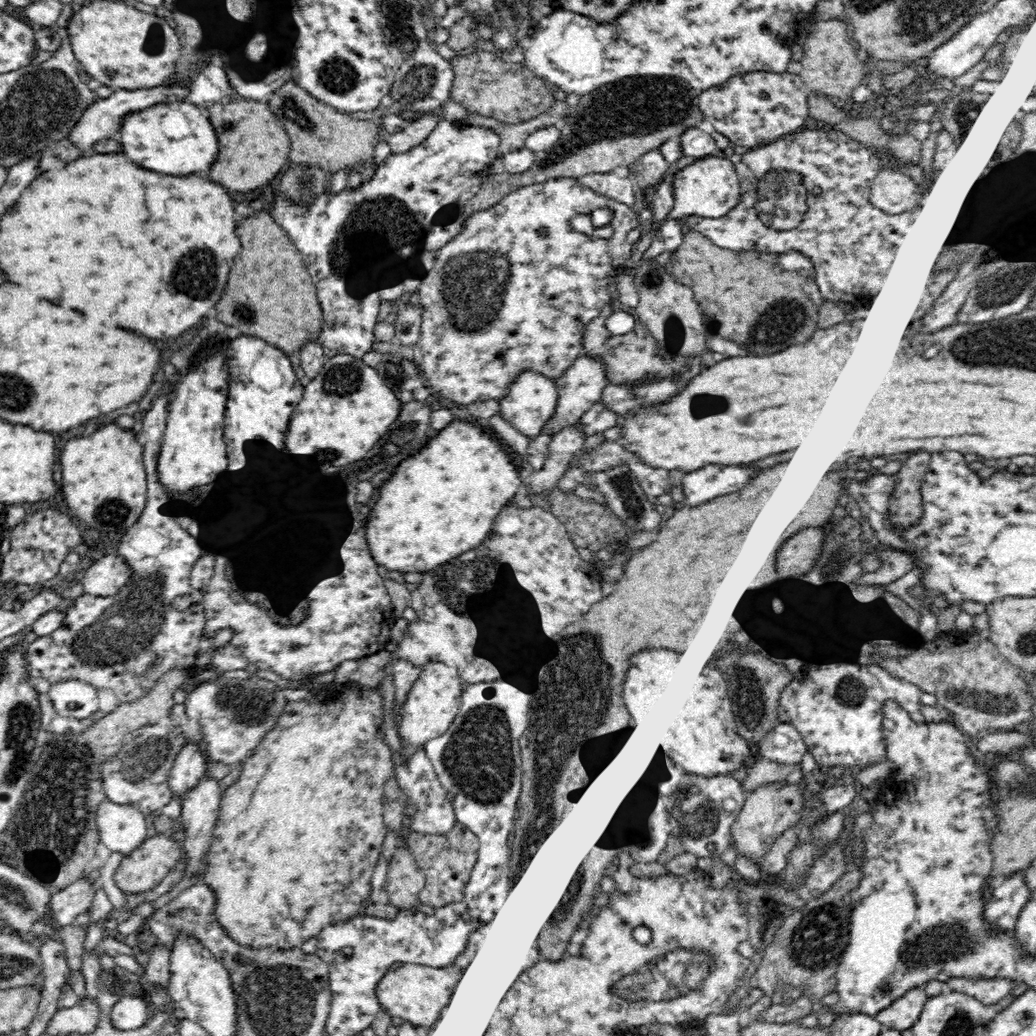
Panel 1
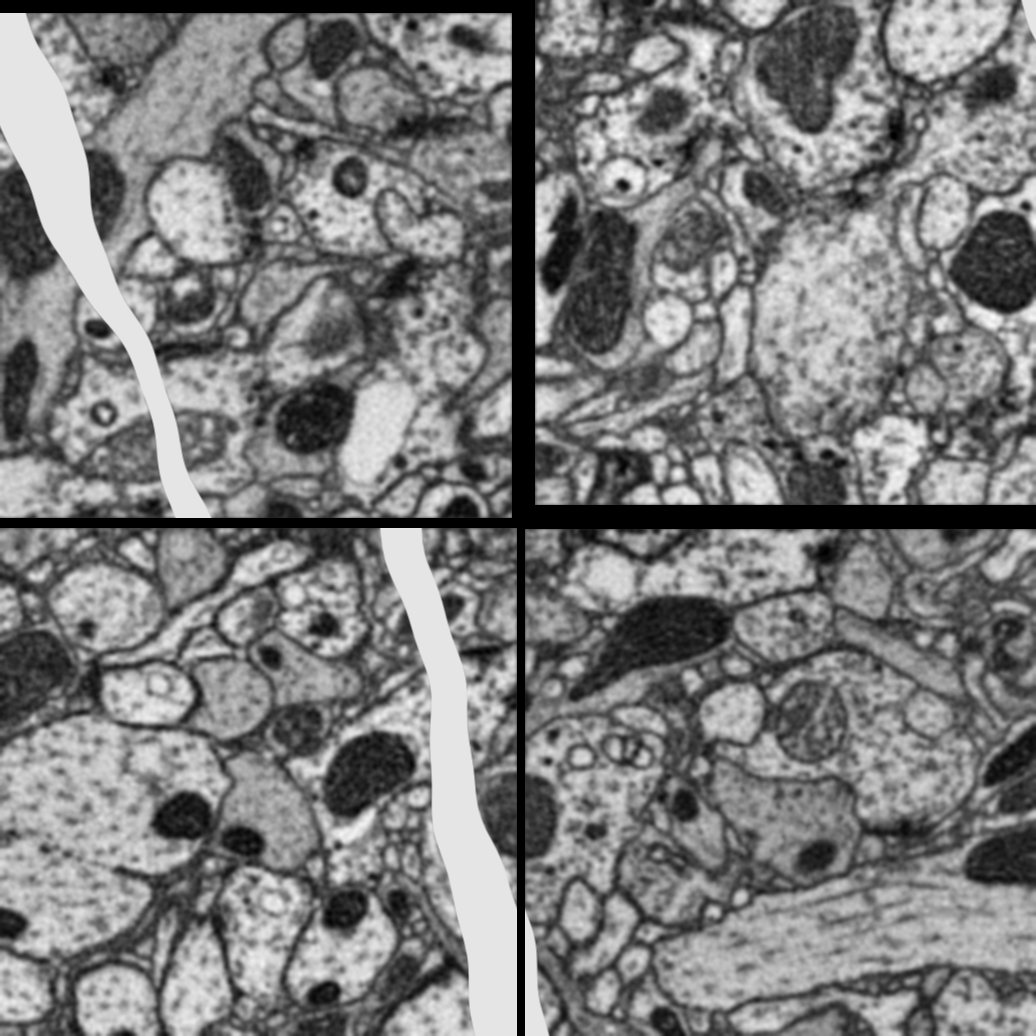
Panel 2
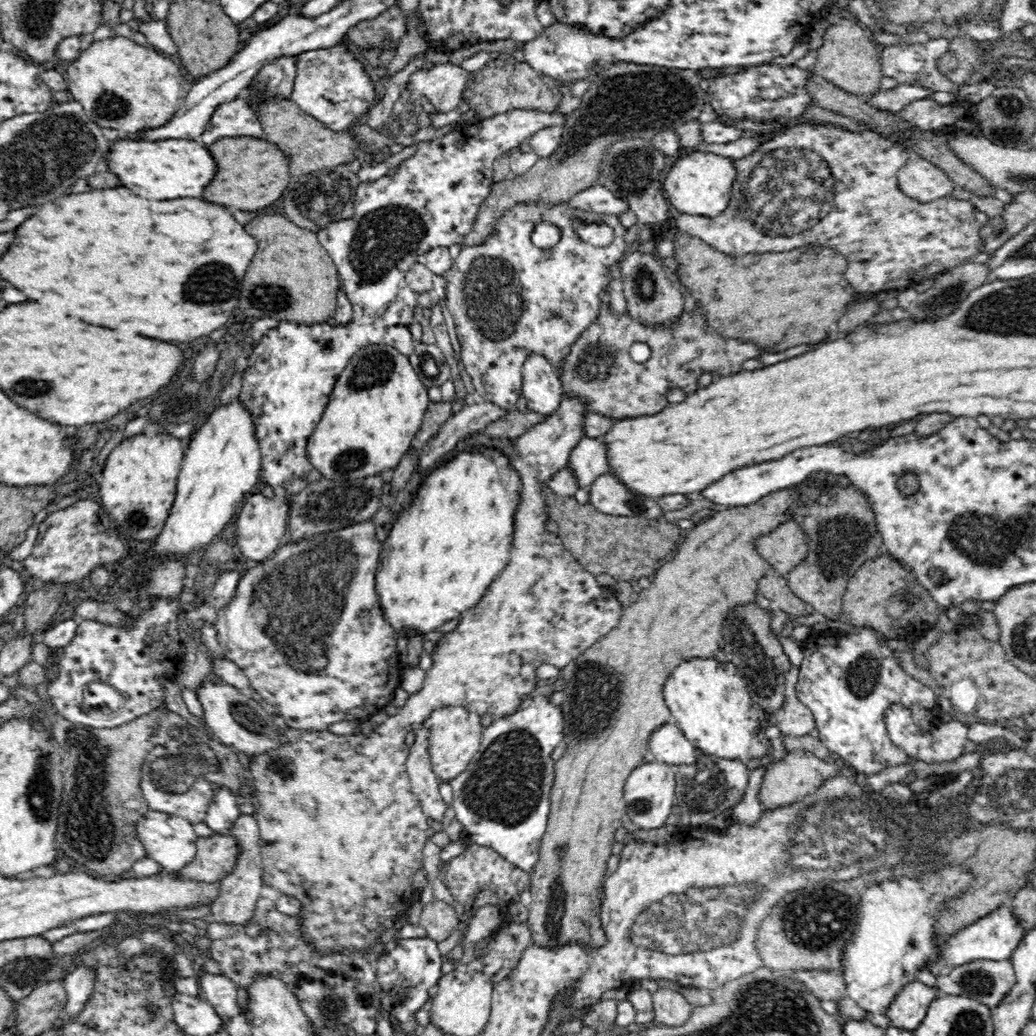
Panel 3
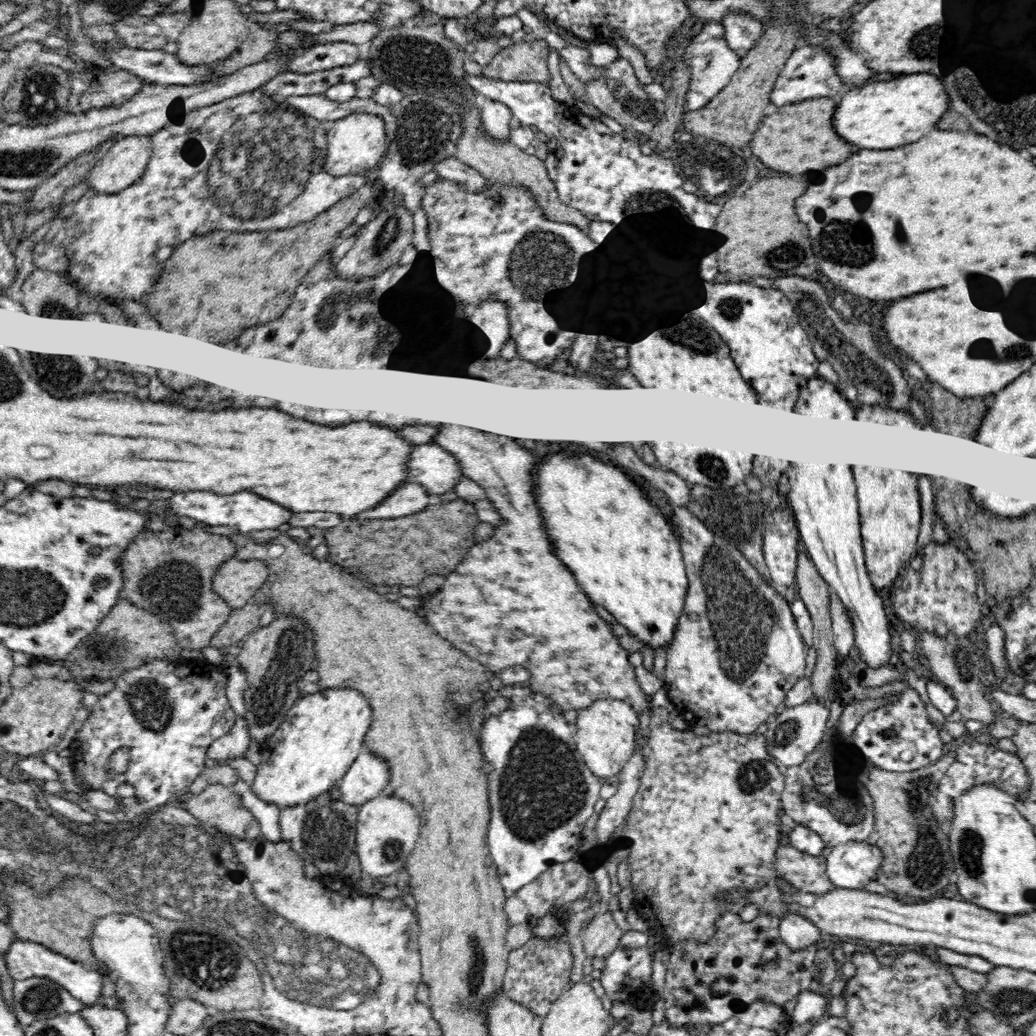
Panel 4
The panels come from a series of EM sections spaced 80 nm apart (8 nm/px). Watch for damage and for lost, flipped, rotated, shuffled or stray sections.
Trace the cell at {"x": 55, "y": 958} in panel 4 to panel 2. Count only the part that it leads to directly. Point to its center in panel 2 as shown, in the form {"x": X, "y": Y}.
{"x": 494, "y": 416}

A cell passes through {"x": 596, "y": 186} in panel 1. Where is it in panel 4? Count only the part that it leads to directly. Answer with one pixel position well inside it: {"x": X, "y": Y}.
{"x": 451, "y": 168}

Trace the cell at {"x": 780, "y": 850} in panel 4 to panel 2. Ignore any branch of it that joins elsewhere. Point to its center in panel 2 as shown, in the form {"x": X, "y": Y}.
{"x": 698, "y": 353}

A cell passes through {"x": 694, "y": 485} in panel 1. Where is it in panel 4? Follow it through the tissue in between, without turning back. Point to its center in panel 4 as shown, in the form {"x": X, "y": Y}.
{"x": 24, "y": 579}

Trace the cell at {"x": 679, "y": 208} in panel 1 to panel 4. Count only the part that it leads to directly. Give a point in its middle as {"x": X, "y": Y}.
{"x": 355, "y": 144}

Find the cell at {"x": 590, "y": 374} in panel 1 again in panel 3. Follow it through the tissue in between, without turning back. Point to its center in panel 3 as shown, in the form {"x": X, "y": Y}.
{"x": 346, "y": 831}

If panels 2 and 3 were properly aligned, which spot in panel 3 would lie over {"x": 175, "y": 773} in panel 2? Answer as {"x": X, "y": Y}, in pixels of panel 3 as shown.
{"x": 207, "y": 242}

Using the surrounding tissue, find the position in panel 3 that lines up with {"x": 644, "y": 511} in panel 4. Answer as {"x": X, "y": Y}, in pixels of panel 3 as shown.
{"x": 414, "y": 514}

